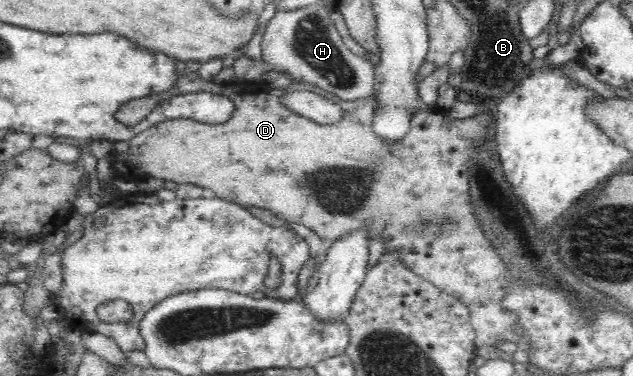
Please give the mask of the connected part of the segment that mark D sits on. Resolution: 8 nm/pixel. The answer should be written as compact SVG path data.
M187 71L183 75L176 79L174 87L170 87L168 91L162 91L162 93L154 93L154 95L148 95L148 97L140 97L140 99L134 99L134 101L128 101L126 105L122 105L116 113L116 119L126 125L136 125L140 123L142 119L146 119L147 115L150 115L150 111L154 107L158 107L162 101L174 97L174 95L182 95L184 93L198 93L198 92L210 92L216 95L228 97L235 102L234 113L230 116L228 121L216 124L207 124L200 121L194 121L192 119L184 119L182 117L178 119L168 119L162 121L162 123L156 123L138 133L136 137L132 137L128 141L128 152L125 154L118 154L118 161L127 167L126 175L124 177L132 178L133 180L140 179L142 177L150 176L156 177L156 179L163 179L165 181L175 181L177 184L194 184L206 189L211 189L216 193L216 197L228 202L237 204L238 206L254 206L271 211L274 215L277 215L280 219L288 221L289 223L299 223L314 230L316 235L329 243L334 243L336 239L340 239L342 235L350 233L350 231L356 231L356 229L369 229L371 231L372 239L381 233L381 238L385 243L385 251L391 251L394 255L399 255L401 260L420 277L423 277L426 281L429 281L432 285L435 285L442 292L448 292L450 296L454 296L456 300L460 300L462 304L468 308L470 314L470 323L475 331L475 346L477 348L485 346L496 346L499 340L505 340L506 342L515 342L520 345L522 342L522 335L517 333L514 327L514 314L512 312L506 312L502 310L500 306L500 299L504 297L504 285L508 281L508 269L505 263L499 256L499 251L496 249L488 237L480 228L478 219L474 217L472 212L472 205L470 205L470 193L468 193L468 155L472 151L472 143L482 143L484 137L486 137L486 129L490 125L490 121L493 121L493 110L485 110L476 114L475 116L465 119L448 119L445 115L446 112L441 110L426 109L414 112L411 124L411 130L393 146L388 146L382 138L376 136L372 132L372 115L374 115L374 107L376 107L376 100L374 95L365 97L356 101L342 101L340 107L343 109L343 117L334 125L320 125L305 116L291 112L282 104L282 95L284 93L290 93L294 89L286 88L273 88L272 91L253 89L249 90L248 85L222 84L218 85L216 82L204 82L198 78L197 72Z

